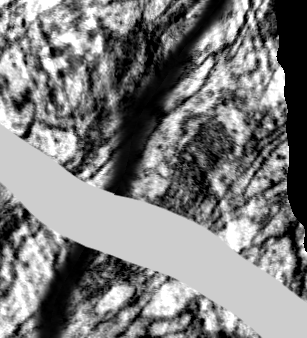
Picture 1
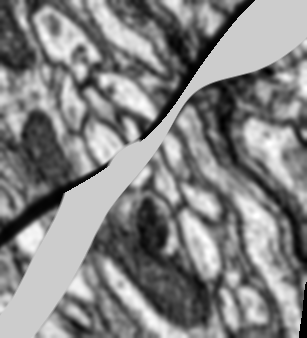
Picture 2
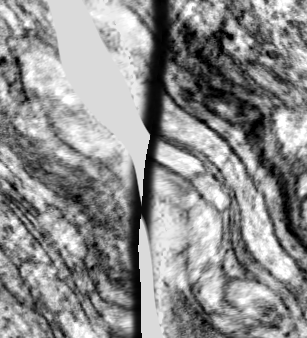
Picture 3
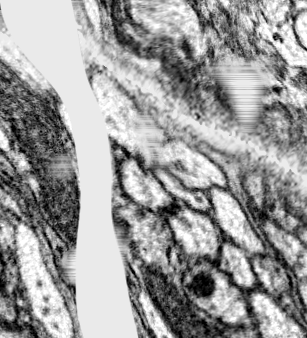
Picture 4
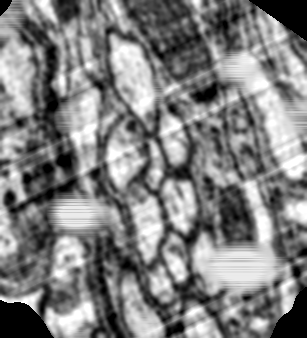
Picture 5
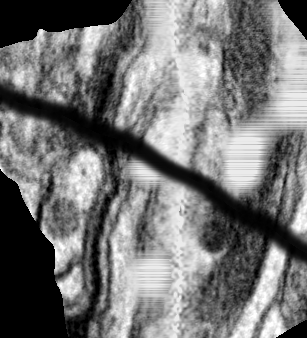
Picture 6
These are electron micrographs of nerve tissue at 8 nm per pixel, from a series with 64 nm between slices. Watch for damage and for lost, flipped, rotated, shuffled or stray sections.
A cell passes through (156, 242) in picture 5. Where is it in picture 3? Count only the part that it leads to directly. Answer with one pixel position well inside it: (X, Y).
(171, 155)

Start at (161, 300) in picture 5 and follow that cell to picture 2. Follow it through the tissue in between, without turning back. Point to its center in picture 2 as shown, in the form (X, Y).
(206, 206)

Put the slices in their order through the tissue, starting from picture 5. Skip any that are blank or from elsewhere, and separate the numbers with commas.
5, 4, 6, 2, 1, 3

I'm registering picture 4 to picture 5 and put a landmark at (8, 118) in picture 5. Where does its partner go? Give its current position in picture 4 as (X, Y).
(216, 45)

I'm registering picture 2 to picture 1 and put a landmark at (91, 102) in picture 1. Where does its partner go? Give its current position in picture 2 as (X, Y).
(240, 83)

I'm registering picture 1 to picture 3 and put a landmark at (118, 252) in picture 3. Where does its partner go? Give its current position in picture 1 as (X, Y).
(168, 177)

